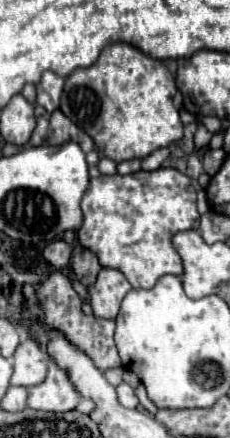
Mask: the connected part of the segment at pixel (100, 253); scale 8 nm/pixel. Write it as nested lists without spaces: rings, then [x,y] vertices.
[[[174,168],[92,178],[82,198],[84,220],[78,228],[78,242],[92,250],[104,268],[120,270],[134,288],[152,288],[164,274],[180,276],[182,260],[170,238],[180,230],[198,228],[198,188],[194,178]]]

